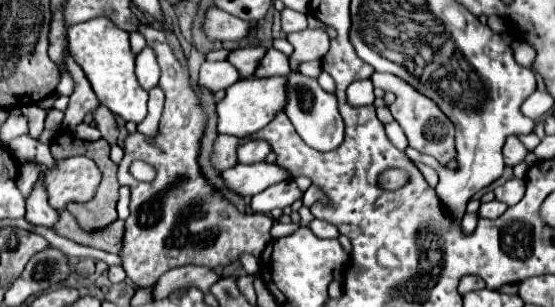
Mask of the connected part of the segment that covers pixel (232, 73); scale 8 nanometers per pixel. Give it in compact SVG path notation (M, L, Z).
M228 60L204 62L200 68L200 84L212 92L222 92L238 80L240 80L240 76L238 76L234 64L228 64Z

